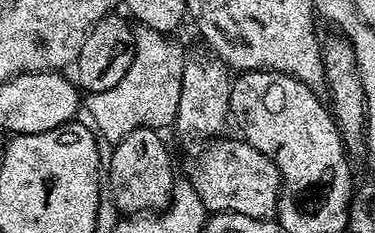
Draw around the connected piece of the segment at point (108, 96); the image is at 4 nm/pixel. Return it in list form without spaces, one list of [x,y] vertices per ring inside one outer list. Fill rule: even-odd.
[[[137,26],[134,59],[125,76],[113,89],[90,93],[85,98],[85,110],[88,109],[93,126],[108,144],[120,143],[122,137],[136,128],[154,128],[160,131],[175,122],[186,54],[169,39],[171,38],[163,32]]]

